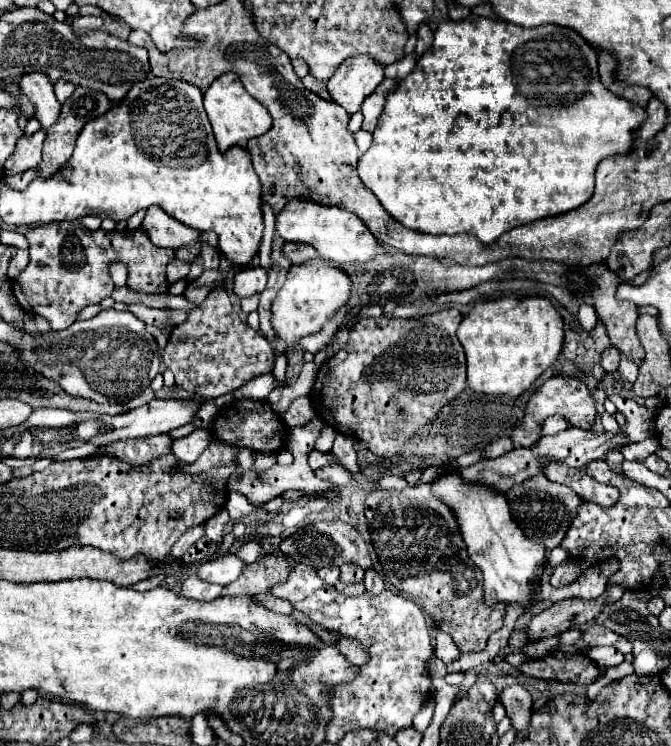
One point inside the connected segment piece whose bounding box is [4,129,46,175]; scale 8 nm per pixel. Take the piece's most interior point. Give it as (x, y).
(27, 156)

